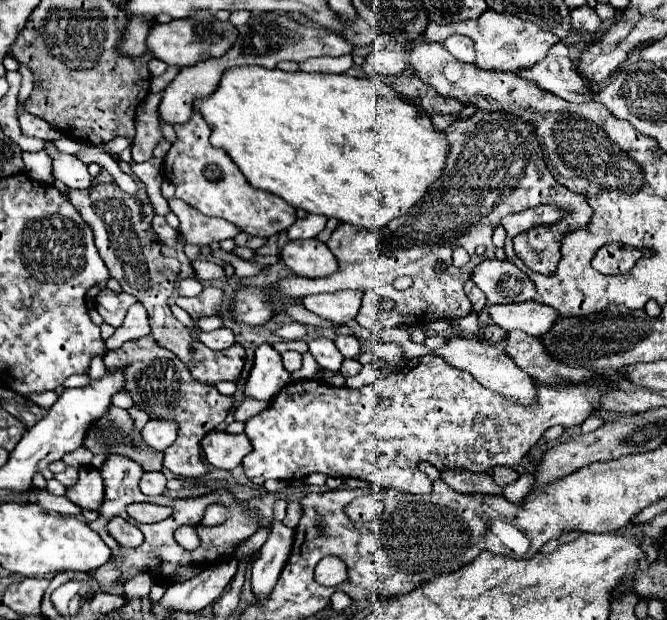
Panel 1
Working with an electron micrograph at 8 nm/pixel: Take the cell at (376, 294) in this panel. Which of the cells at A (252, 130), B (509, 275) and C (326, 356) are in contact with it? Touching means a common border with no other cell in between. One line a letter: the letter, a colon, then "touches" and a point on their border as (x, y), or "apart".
A: touches (414, 204)
B: touches (479, 263)
C: apart

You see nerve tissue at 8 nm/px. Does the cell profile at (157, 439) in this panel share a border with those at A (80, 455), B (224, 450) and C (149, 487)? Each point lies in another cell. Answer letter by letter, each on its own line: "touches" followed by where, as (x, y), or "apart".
A: apart
B: apart
C: apart

